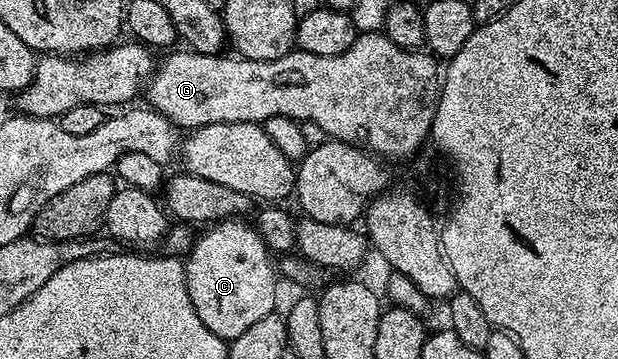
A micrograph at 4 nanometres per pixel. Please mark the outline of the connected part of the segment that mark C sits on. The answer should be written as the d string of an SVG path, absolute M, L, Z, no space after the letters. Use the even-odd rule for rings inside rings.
M245 218L224 219L207 226L203 231L206 232L203 235L201 232L195 238L194 246L185 260L188 297L192 297L192 309L196 309L196 317L204 321L206 328L216 333L216 337L229 341L240 337L240 333L244 333L244 329L250 328L254 322L275 314L280 279L276 274L276 263L270 260L270 248Z

